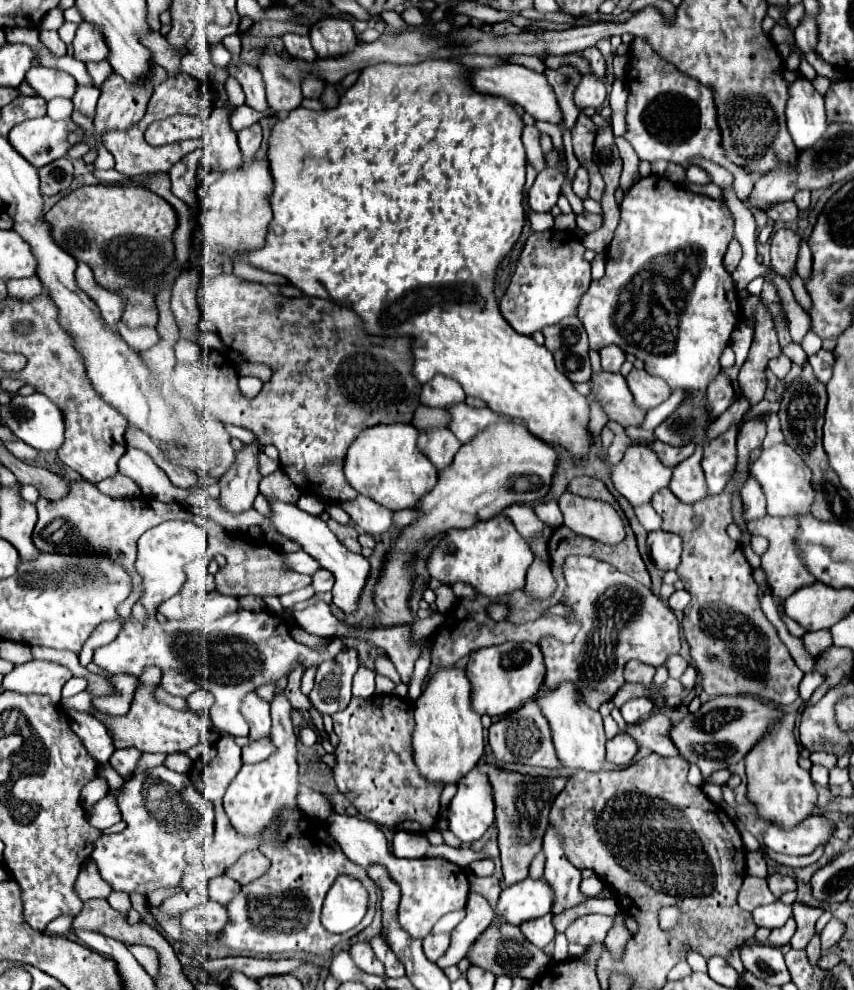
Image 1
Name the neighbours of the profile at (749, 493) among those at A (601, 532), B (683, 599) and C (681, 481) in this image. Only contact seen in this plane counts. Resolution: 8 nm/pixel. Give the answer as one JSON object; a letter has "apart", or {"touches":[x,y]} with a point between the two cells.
{"A":"apart","B":"apart","C":"apart"}

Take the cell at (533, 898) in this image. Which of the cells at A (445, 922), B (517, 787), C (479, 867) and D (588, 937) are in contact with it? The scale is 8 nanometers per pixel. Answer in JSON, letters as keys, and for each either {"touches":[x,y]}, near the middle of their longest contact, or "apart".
{"A":"apart","B":{"touches":[518,881]},"C":"apart","D":"apart"}

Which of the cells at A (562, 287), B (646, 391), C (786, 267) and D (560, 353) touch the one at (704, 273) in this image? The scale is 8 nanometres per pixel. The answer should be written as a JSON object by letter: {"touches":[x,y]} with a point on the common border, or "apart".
{"A":{"touches":[582,297]},"B":{"touches":[660,378]},"C":"apart","D":{"touches":[584,330]}}

